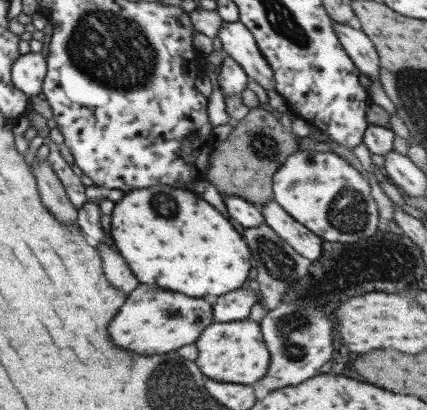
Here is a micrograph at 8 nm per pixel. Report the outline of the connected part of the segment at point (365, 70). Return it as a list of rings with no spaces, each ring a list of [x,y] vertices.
[[[333,21],[333,30],[344,47],[346,55],[353,61],[359,72],[371,81],[380,81],[380,63],[376,47],[361,28]]]

